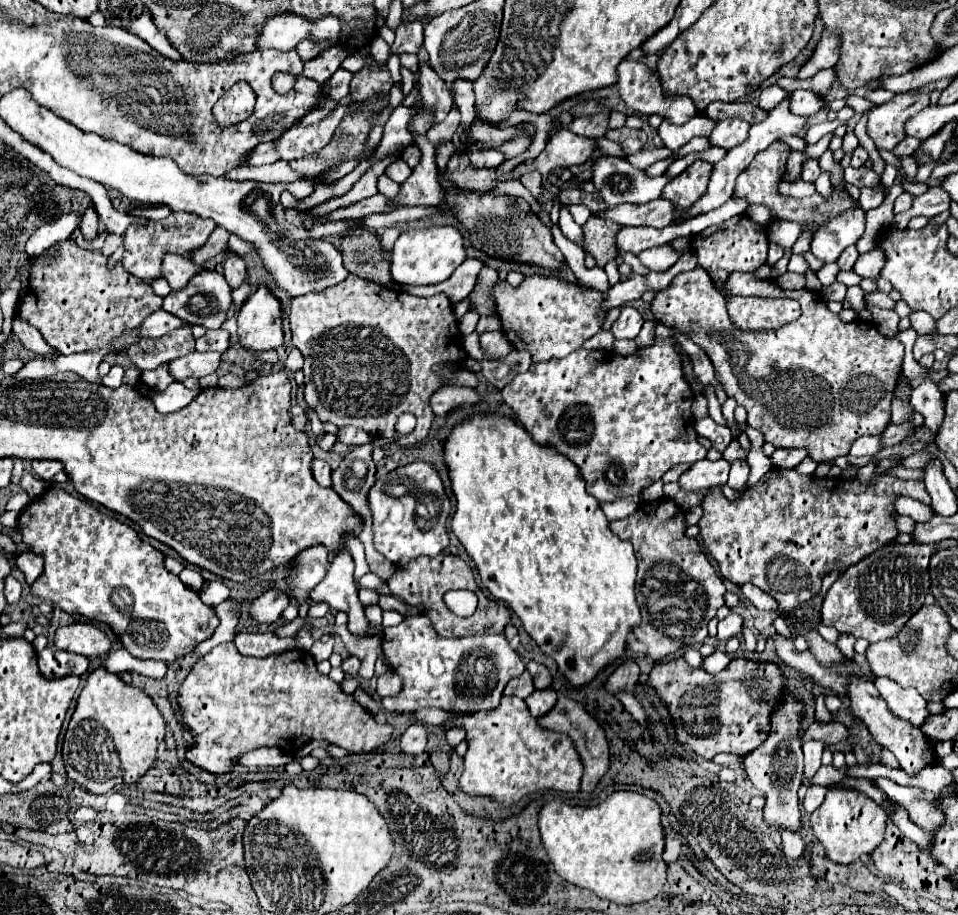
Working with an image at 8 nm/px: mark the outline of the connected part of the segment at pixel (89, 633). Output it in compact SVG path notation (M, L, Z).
M82 622L58 628L56 636L54 636L54 644L60 650L82 654L88 658L108 654L112 648L112 644L104 632L100 632L92 624L82 624Z

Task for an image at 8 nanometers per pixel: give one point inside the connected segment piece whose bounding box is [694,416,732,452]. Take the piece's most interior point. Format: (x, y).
(720, 436)

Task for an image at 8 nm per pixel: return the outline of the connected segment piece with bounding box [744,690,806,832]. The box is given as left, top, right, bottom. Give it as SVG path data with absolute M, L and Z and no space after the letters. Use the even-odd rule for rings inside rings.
M784 692L782 702L772 710L770 714L770 734L758 750L752 750L750 754L744 756L744 768L748 774L748 780L766 796L766 806L764 806L764 820L772 826L782 826L792 832L800 832L800 808L798 808L798 788L800 788L800 778L802 778L802 742L800 742L800 722L806 714L804 704L792 694Z

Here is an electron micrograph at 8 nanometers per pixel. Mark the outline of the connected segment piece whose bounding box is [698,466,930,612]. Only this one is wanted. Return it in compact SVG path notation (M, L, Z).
M876 466L876 480L872 484L862 484L858 478L818 478L802 476L794 468L780 470L772 468L756 486L748 488L736 500L722 496L720 486L716 486L702 502L704 516L700 520L700 536L710 556L718 562L720 574L734 584L754 584L778 600L780 612L794 612L810 598L814 598L822 588L822 578L832 570L844 572L846 568L858 564L864 556L872 554L884 544L896 540L898 526L894 510L894 500L898 496L910 496L924 504L930 504L924 482L900 480L890 476L886 468Z

